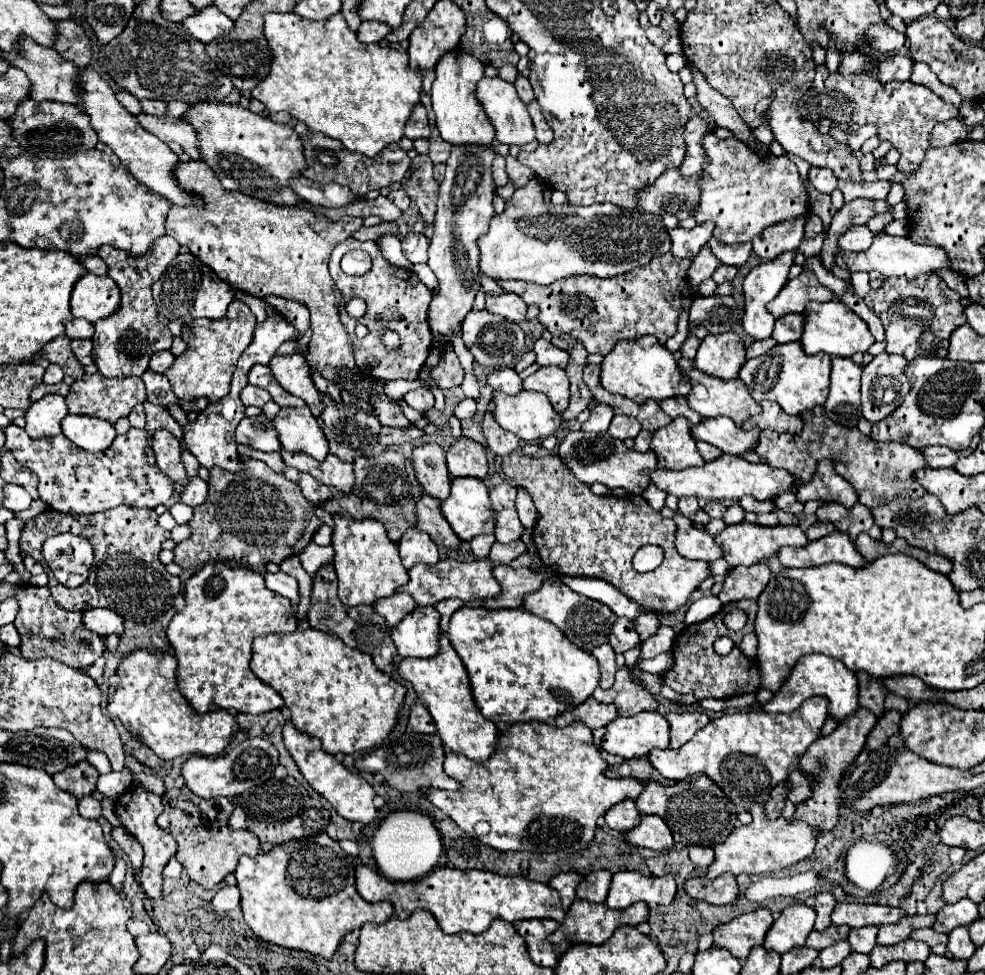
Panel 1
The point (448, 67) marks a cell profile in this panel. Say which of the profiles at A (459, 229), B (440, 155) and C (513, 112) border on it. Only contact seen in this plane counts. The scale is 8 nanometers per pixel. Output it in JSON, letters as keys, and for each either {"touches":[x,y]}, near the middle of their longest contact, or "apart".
{"A":{"touches":[472,145]},"B":{"touches":[442,137]},"C":{"touches":[484,111]}}

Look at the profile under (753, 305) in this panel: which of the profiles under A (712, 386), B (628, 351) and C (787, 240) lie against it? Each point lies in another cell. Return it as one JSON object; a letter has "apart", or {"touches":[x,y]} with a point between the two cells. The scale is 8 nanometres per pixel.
{"A":"apart","B":"apart","C":{"touches":[778,255]}}

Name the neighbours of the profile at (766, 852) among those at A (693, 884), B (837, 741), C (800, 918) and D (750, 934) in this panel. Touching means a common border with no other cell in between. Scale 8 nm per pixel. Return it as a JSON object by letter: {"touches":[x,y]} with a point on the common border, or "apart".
{"A":{"touches":[719,875]},"B":{"touches":[806,822]},"C":"apart","D":"apart"}

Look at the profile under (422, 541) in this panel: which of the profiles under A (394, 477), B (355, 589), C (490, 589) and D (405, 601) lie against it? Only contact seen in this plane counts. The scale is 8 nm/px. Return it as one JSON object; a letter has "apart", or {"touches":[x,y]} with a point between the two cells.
{"A":{"touches":[405,531]},"B":{"touches":[400,557]},"C":{"touches":[423,563]},"D":"apart"}

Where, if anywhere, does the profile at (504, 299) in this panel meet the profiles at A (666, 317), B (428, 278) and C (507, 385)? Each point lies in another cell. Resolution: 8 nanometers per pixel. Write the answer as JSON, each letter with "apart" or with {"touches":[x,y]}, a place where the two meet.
{"A":{"touches":[517,295]},"B":"apart","C":"apart"}

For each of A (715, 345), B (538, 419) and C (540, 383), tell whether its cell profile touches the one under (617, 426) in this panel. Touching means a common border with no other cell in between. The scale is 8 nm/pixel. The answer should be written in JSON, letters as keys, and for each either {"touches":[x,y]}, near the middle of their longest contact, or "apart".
{"A":"apart","B":"apart","C":"apart"}

